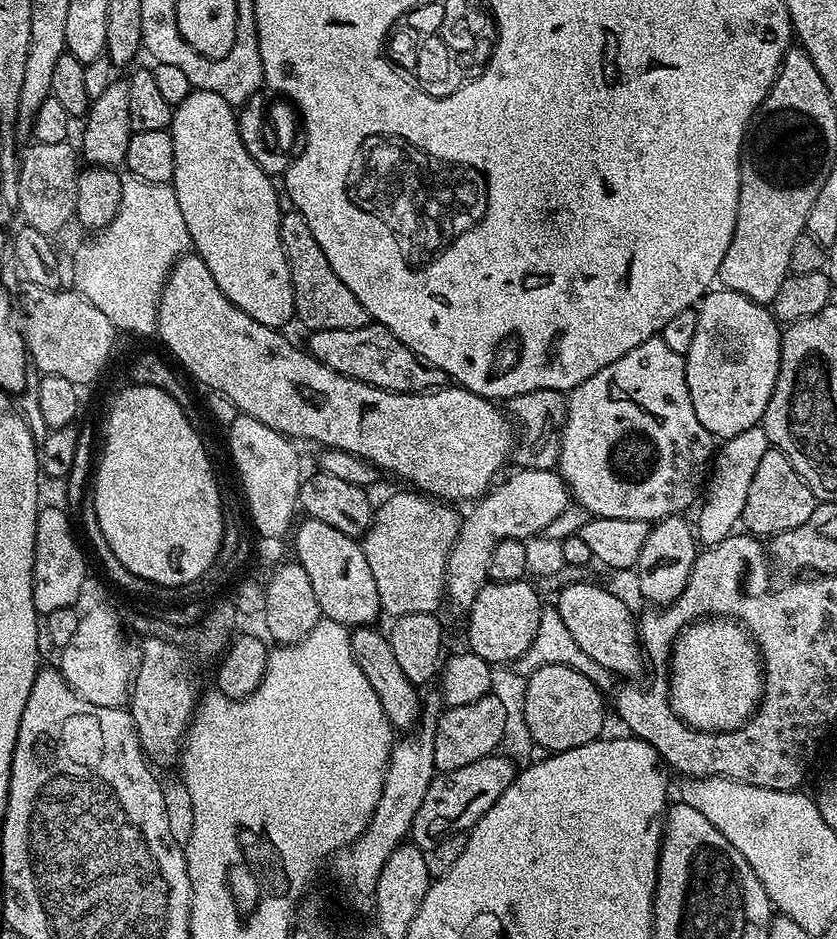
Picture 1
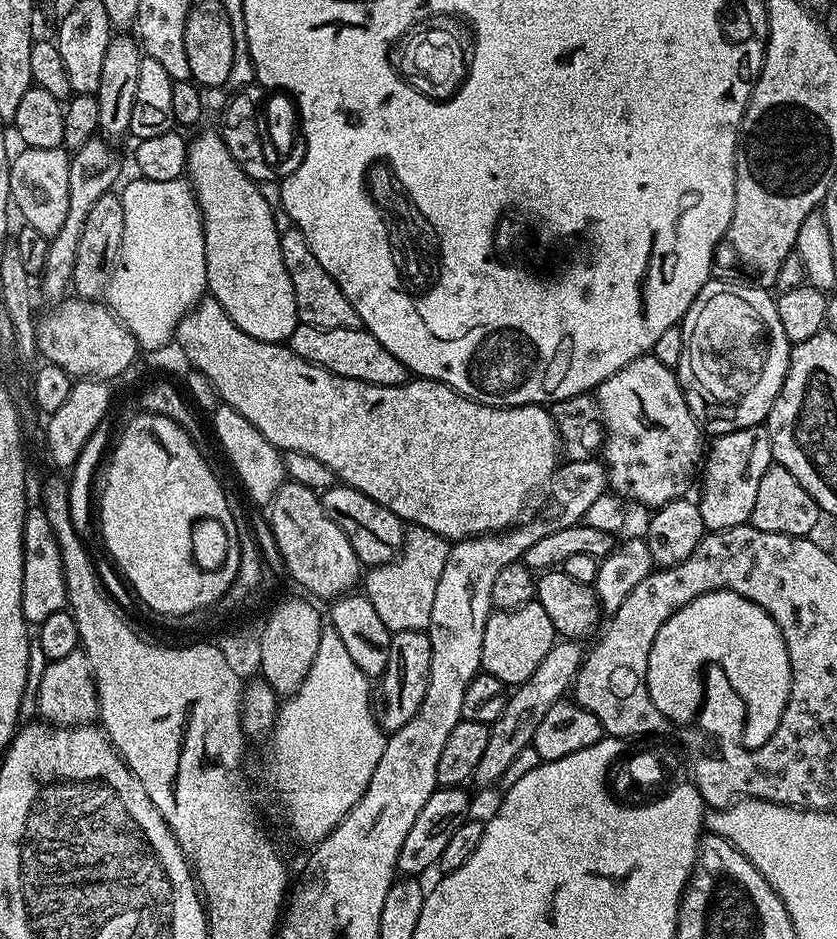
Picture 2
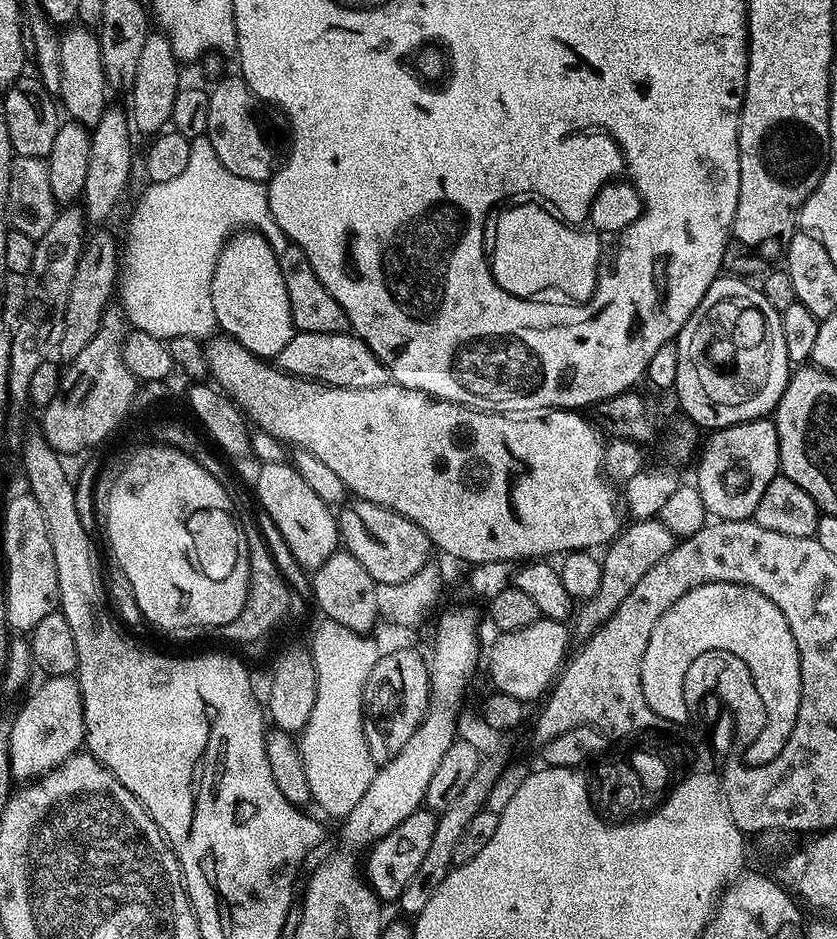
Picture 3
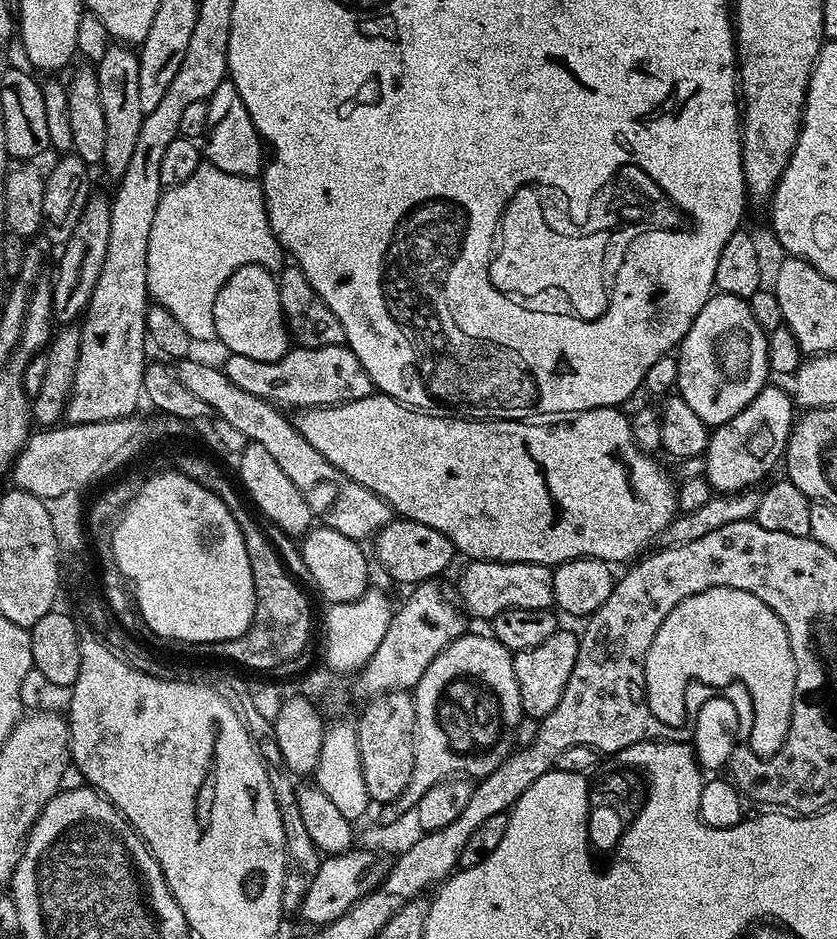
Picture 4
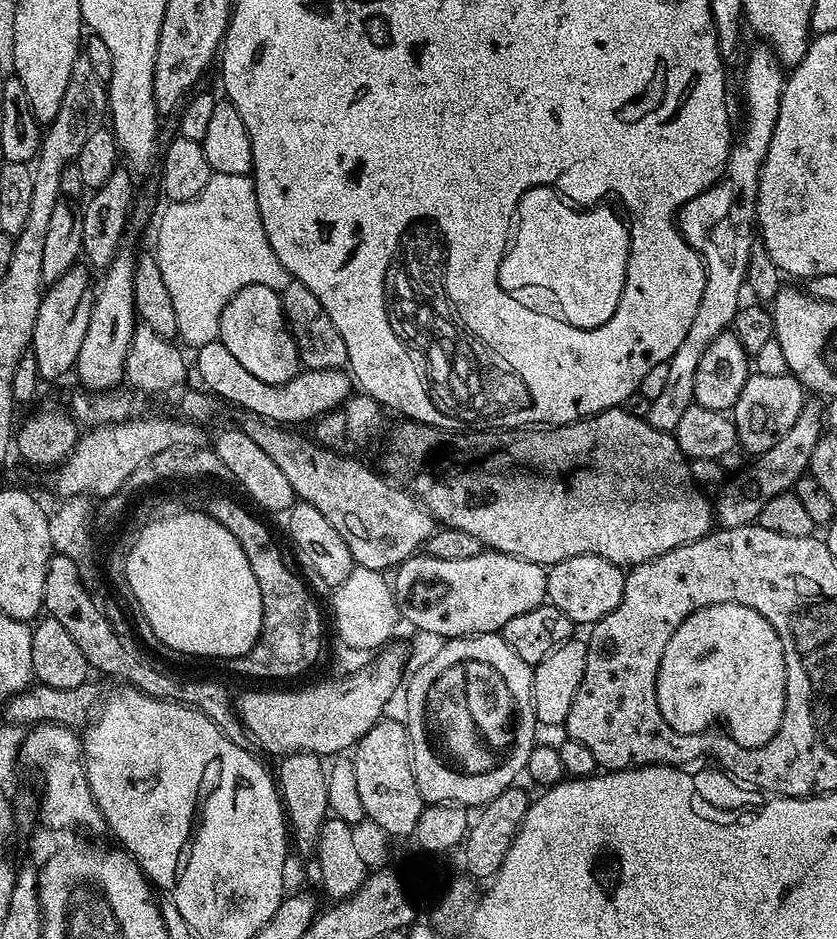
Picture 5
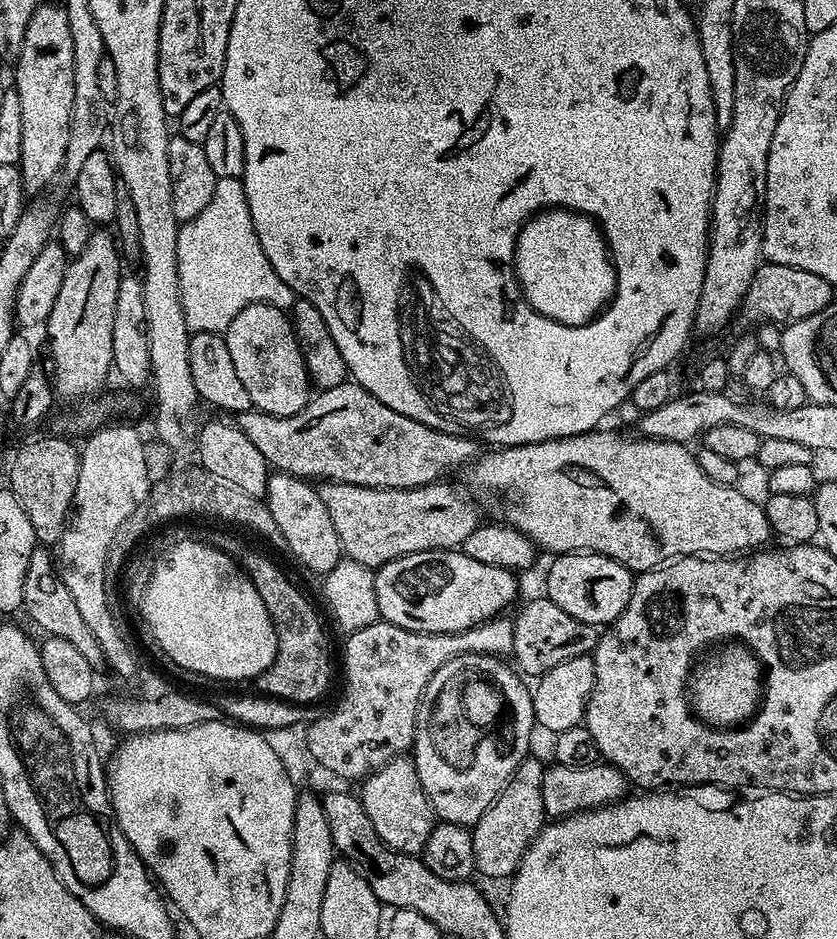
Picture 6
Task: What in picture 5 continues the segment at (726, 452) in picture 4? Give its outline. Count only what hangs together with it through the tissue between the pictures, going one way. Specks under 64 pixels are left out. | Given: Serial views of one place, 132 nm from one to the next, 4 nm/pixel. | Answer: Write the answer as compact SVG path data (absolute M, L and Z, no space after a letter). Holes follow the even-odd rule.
M749 373L738 402L730 410L732 421L736 423L737 445L750 456L757 456L770 450L770 447L774 446L778 439L785 437L787 431L794 426L805 402L806 389L791 373L781 377ZM756 408L765 408L772 415L768 424L760 424L760 412Z

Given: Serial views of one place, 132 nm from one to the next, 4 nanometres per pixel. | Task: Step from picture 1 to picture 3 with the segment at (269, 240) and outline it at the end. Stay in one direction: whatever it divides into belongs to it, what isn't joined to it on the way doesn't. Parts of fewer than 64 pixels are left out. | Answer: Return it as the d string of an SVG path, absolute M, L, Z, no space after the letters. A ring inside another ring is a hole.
M241 230L229 236L214 266L212 305L219 331L225 337L237 340L242 347L256 356L275 358L282 350L282 346L290 342L294 331L290 298L286 294L286 282L282 282L279 255L272 249L266 237L255 230Z

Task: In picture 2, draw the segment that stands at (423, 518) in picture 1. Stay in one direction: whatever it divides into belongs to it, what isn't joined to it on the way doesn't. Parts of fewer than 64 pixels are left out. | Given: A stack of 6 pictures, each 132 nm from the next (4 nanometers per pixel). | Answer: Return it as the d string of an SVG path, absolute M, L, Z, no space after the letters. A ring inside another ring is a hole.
M413 525L405 531L404 544L399 556L391 564L373 565L363 577L364 594L390 632L418 629L425 631L434 606L438 579L446 564L451 545L424 527Z

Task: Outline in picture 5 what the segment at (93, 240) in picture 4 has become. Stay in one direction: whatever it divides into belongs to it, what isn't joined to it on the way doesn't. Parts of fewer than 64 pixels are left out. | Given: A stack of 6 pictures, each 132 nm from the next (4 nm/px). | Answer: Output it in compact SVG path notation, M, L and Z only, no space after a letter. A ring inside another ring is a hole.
M77 262L66 270L66 274L62 274L62 278L43 289L30 345L38 361L41 381L56 380L67 372L69 375L76 367L78 350L82 350L82 342L86 338L86 326L90 326L94 299L94 276L92 280L91 274L87 263Z

